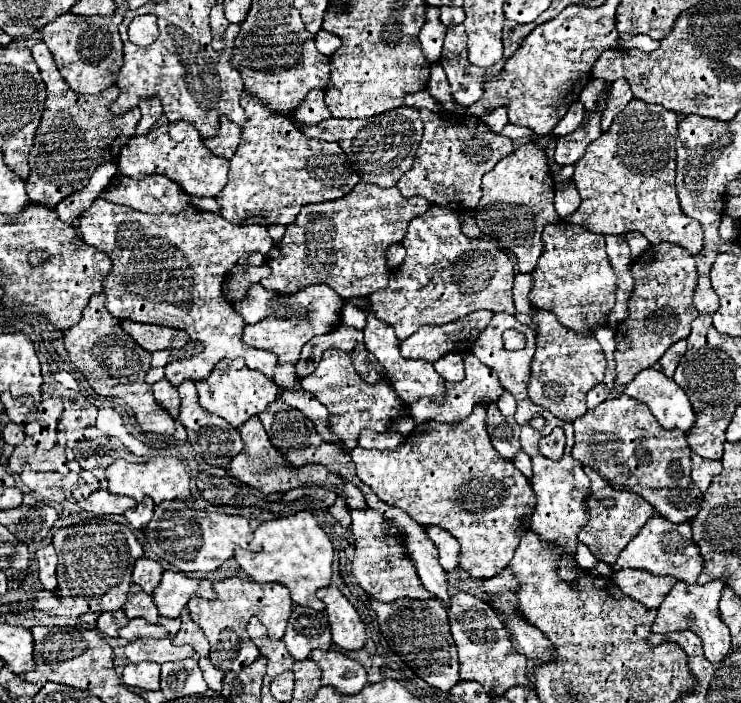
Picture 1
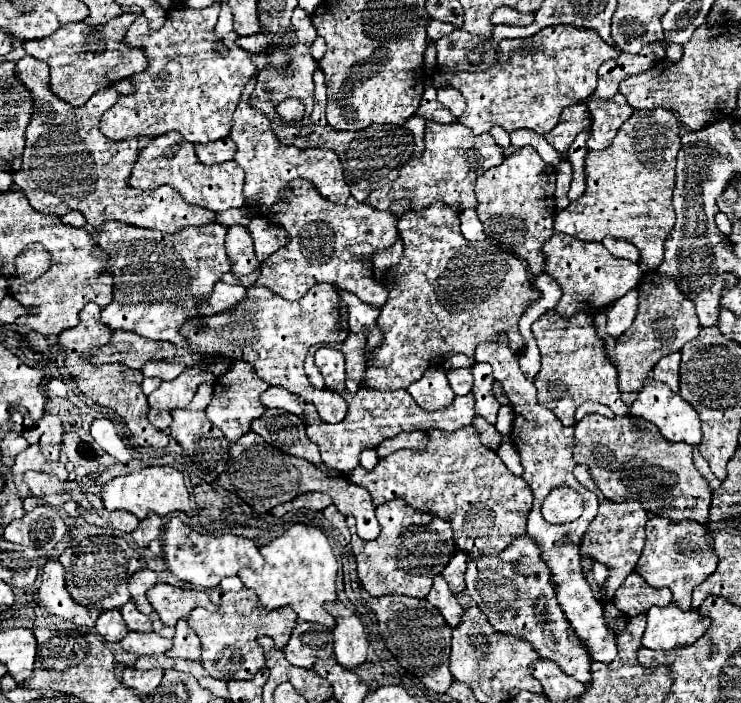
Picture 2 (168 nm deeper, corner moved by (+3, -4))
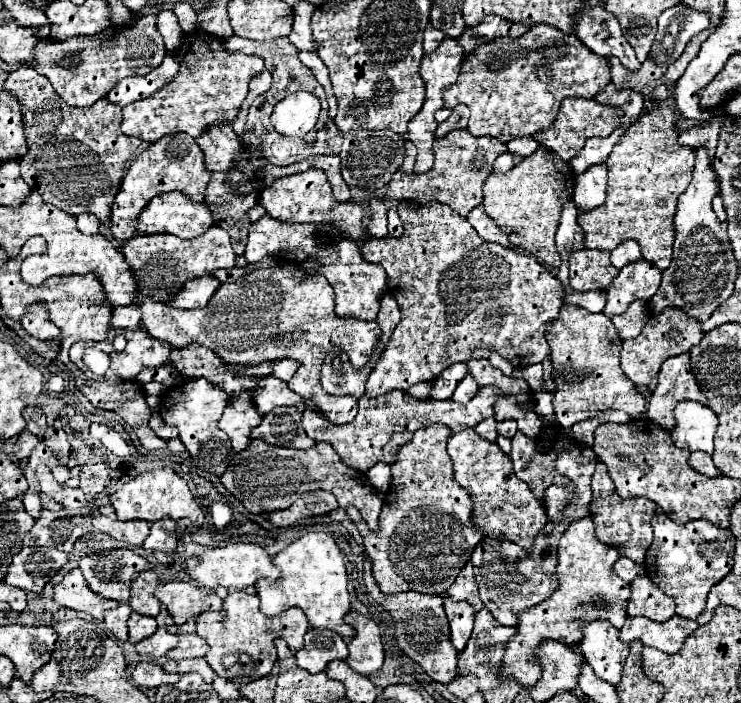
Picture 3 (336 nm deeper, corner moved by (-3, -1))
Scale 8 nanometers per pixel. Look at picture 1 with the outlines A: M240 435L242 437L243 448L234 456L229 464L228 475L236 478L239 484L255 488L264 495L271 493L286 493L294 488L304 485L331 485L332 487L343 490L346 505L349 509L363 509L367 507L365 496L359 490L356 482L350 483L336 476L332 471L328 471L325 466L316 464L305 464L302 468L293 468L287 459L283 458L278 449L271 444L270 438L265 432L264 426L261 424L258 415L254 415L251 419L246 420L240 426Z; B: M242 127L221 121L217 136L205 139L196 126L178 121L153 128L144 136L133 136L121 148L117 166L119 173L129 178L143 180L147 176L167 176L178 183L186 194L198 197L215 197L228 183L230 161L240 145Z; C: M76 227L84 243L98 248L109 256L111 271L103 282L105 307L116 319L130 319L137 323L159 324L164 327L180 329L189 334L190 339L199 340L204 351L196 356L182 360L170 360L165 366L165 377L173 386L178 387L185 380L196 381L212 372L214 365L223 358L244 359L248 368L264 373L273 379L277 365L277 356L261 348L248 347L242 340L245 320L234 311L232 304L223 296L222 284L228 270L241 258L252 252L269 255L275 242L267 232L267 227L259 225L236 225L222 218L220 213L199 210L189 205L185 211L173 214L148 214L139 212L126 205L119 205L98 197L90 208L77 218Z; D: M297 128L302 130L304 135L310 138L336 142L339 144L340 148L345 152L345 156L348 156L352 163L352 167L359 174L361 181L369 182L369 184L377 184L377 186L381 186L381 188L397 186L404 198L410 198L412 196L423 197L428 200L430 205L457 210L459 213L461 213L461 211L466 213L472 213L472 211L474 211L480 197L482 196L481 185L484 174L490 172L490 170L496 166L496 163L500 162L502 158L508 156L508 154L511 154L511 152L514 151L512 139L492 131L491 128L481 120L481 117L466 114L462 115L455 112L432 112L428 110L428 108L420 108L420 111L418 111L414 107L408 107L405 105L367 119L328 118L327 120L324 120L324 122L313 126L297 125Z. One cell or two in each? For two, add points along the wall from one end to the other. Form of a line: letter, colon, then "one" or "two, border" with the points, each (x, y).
A: one
B: two, border (204, 138), (203, 143), (213, 153), (228, 161)
C: one
D: two, border (419, 111), (422, 135), (415, 150), (413, 164), (401, 176), (396, 185)

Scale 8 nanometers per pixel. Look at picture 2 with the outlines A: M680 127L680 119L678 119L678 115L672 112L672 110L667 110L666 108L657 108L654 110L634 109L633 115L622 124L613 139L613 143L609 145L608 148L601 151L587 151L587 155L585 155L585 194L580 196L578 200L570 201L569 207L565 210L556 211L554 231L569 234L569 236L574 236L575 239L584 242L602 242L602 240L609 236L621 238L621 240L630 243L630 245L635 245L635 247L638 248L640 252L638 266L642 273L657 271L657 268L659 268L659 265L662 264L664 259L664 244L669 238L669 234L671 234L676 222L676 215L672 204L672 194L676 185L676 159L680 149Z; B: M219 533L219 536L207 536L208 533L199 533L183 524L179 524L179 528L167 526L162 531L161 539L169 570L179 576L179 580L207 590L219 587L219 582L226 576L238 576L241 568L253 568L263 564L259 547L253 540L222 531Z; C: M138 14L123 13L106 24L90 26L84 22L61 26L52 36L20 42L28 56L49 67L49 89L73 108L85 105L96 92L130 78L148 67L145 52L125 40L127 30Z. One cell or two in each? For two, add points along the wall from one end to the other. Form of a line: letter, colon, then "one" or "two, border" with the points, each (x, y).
A: one
B: one
C: one

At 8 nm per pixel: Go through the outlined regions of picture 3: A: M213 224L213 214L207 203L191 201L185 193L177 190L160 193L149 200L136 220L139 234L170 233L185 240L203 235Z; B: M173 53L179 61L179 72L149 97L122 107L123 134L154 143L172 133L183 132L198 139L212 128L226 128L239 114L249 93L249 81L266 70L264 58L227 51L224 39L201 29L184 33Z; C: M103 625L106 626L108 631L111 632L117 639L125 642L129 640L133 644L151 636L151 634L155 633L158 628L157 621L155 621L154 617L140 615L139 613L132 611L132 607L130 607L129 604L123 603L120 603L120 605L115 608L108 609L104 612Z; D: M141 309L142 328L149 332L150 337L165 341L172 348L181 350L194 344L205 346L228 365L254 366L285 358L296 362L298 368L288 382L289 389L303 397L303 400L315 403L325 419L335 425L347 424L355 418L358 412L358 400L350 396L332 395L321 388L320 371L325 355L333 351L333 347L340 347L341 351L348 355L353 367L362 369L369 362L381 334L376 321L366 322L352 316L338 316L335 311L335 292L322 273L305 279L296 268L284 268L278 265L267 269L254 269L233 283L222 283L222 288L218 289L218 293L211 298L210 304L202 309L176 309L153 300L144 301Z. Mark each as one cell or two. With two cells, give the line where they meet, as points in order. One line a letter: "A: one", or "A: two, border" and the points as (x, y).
A: one
B: one
C: two, border (132, 611), (127, 619), (128, 639)
D: one

